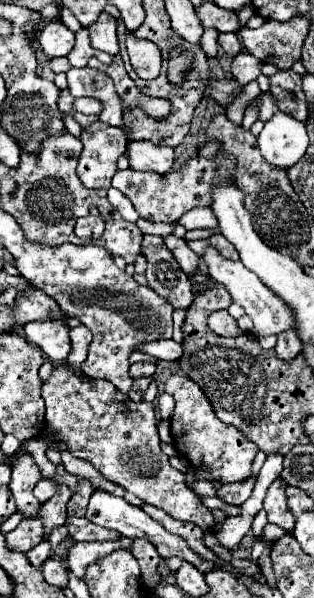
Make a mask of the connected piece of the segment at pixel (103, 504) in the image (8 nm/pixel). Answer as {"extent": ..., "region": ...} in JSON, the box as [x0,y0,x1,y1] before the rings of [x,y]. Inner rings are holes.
{"extent":[85,489,213,573],"region":[[[93,489],[91,499],[89,499],[89,505],[87,505],[87,511],[85,511],[85,517],[87,517],[91,523],[95,523],[95,525],[113,529],[113,531],[117,531],[117,533],[121,533],[121,535],[125,535],[125,537],[145,537],[147,541],[151,541],[151,543],[157,547],[157,551],[159,551],[159,555],[161,555],[163,559],[167,559],[167,557],[171,557],[171,555],[177,555],[177,557],[181,557],[181,559],[193,563],[195,567],[199,567],[201,573],[207,573],[207,571],[213,569],[213,565],[211,565],[209,561],[201,561],[201,559],[187,547],[187,543],[185,543],[183,539],[179,539],[179,535],[167,533],[167,531],[163,529],[163,525],[159,525],[157,521],[153,521],[141,507],[135,507],[135,505],[127,503],[123,497],[115,497],[115,495],[111,495],[111,493],[103,491],[103,489]]]}

